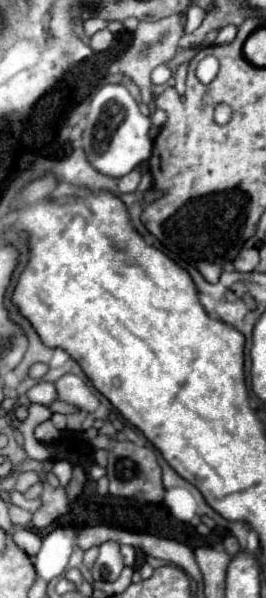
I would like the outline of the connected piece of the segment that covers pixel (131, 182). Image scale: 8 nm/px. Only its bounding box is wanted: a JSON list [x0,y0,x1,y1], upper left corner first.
[119,163,147,193]

